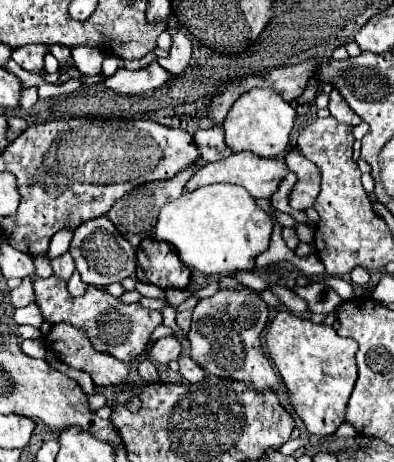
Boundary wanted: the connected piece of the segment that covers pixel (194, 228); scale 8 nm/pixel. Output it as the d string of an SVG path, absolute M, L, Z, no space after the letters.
M218 183L218 185L196 189L192 193L182 193L176 201L166 203L166 207L162 207L158 215L154 237L158 241L166 241L174 245L180 261L186 267L198 269L206 275L216 275L216 273L230 273L230 271L258 271L256 257L268 249L270 233L272 233L270 215L256 205L254 197L250 197L244 187L230 187L228 183Z

